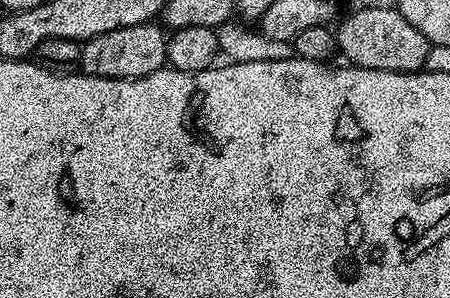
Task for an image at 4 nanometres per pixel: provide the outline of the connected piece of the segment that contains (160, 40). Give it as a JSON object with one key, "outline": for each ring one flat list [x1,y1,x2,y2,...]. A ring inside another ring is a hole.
{"outline":[[149,22,110,30,106,34,98,34,94,38,83,41,79,71,85,76,101,76,111,80,133,80,142,78,146,74,154,74,167,64,168,36,159,23]]}

